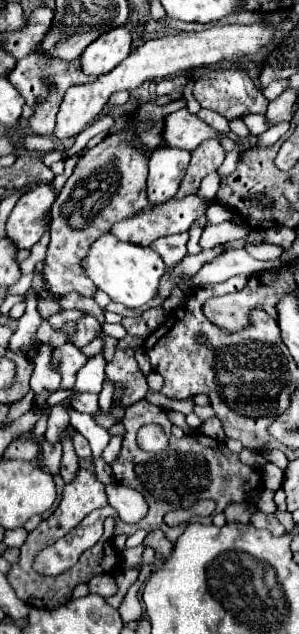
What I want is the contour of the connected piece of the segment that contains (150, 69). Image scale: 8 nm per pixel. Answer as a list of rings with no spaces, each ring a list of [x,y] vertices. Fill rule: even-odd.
[[[233,24],[233,26],[213,26],[201,32],[181,32],[181,34],[149,40],[143,46],[133,48],[133,52],[115,70],[99,76],[95,82],[71,86],[71,90],[65,92],[65,98],[59,106],[53,136],[63,140],[63,138],[71,138],[83,132],[95,118],[99,118],[109,96],[117,90],[135,90],[149,78],[167,78],[171,74],[177,74],[195,66],[231,60],[235,56],[255,54],[259,48],[271,42],[271,34],[273,30],[267,28],[265,24],[251,24],[251,26]]]

